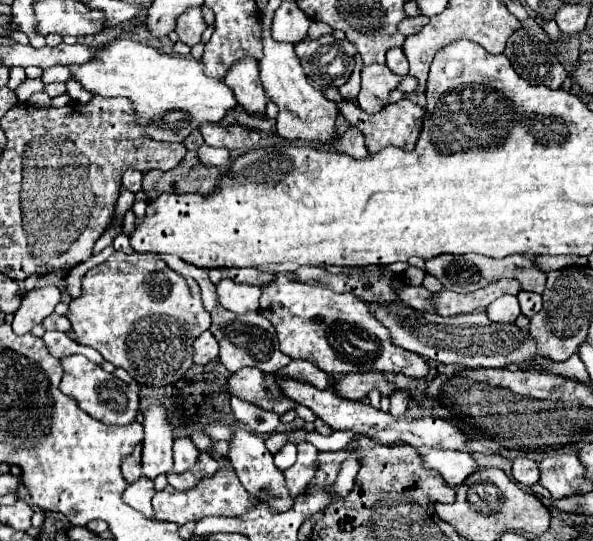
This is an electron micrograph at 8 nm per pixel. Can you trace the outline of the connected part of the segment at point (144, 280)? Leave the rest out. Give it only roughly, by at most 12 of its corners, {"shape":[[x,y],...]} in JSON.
{"shape":[[115,251],[69,303],[75,341],[179,381],[211,325],[197,281]]}

